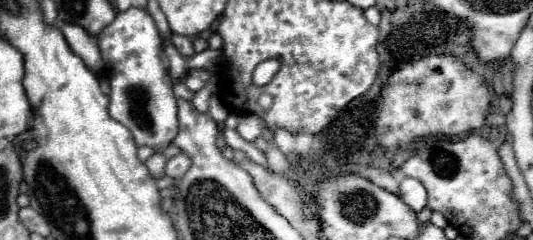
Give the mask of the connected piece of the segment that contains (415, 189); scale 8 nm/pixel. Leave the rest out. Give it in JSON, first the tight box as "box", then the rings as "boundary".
{"box":[400,177,428,213],"boundary":[[[406,177],[406,179],[400,183],[400,199],[402,199],[406,205],[410,205],[416,213],[418,213],[420,209],[424,209],[424,207],[426,207],[426,201],[428,201],[424,185],[422,185],[420,181],[412,179],[412,177]]]}

